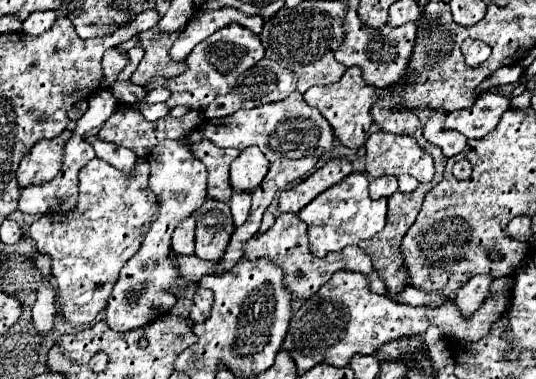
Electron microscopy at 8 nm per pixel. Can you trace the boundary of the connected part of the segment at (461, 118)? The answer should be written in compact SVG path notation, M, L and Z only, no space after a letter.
M482 92L480 96L476 96L470 108L450 112L446 116L444 128L458 130L466 138L484 138L488 132L496 128L502 112L508 108L510 100L506 96L494 92Z

